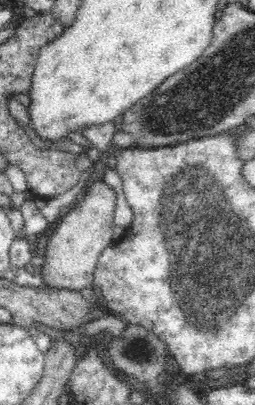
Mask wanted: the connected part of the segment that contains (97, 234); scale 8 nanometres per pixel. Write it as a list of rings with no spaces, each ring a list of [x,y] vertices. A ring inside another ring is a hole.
[[[99,177],[91,180],[87,188],[88,193],[84,193],[70,207],[68,215],[64,213],[62,221],[46,243],[42,279],[52,289],[81,291],[92,285],[99,255],[105,247],[115,242],[112,239],[112,229],[115,225],[113,217],[116,191]]]

